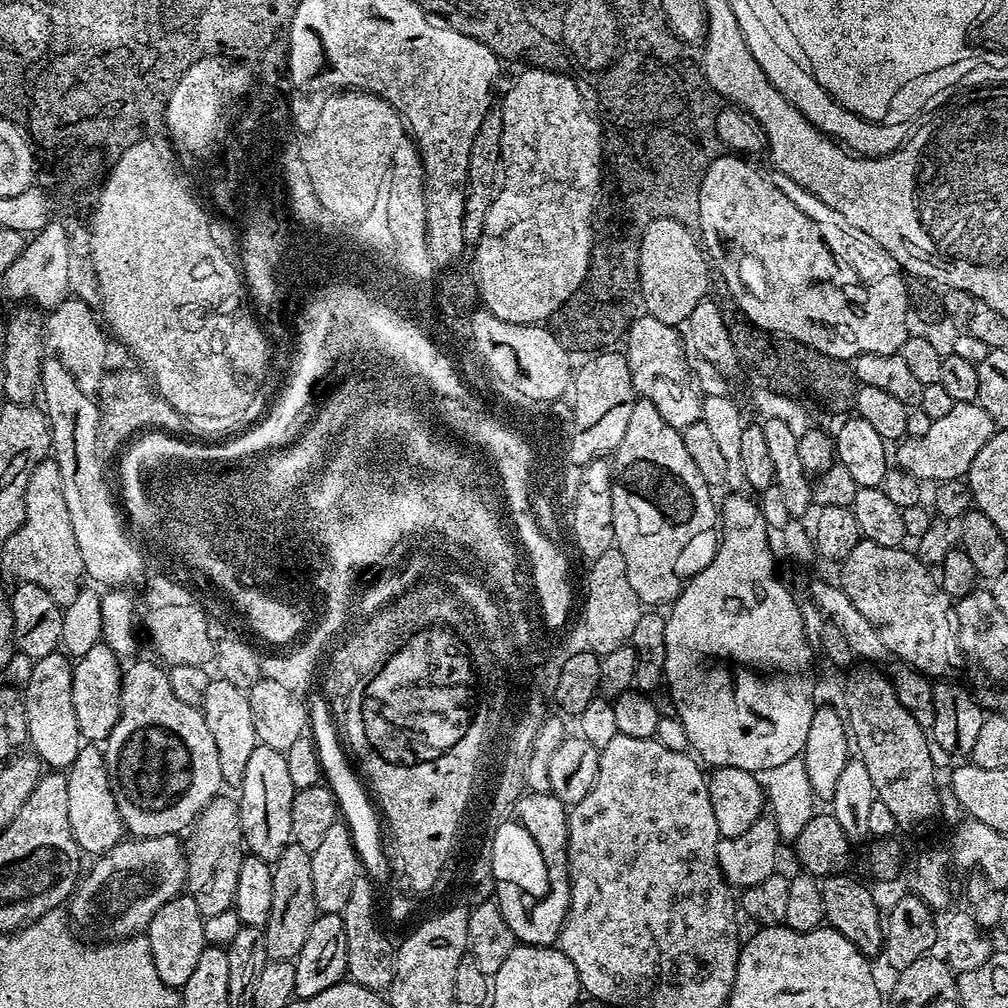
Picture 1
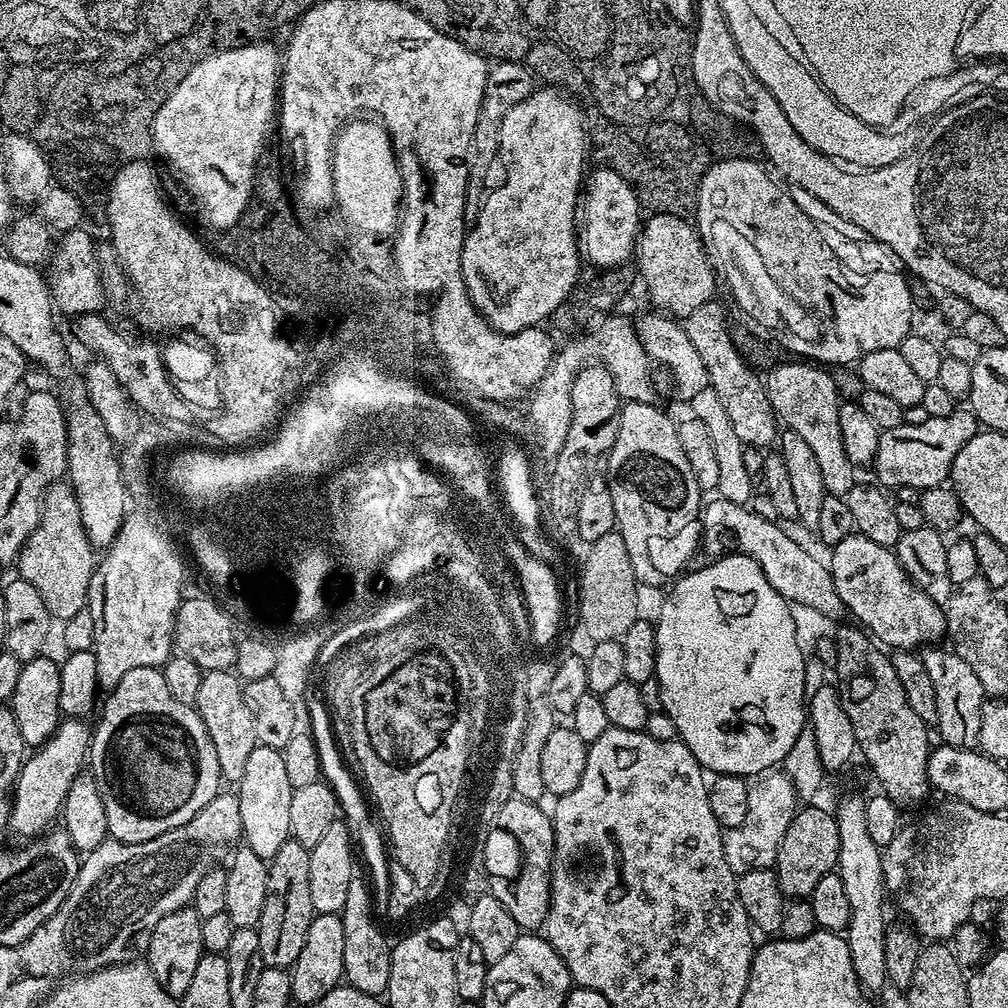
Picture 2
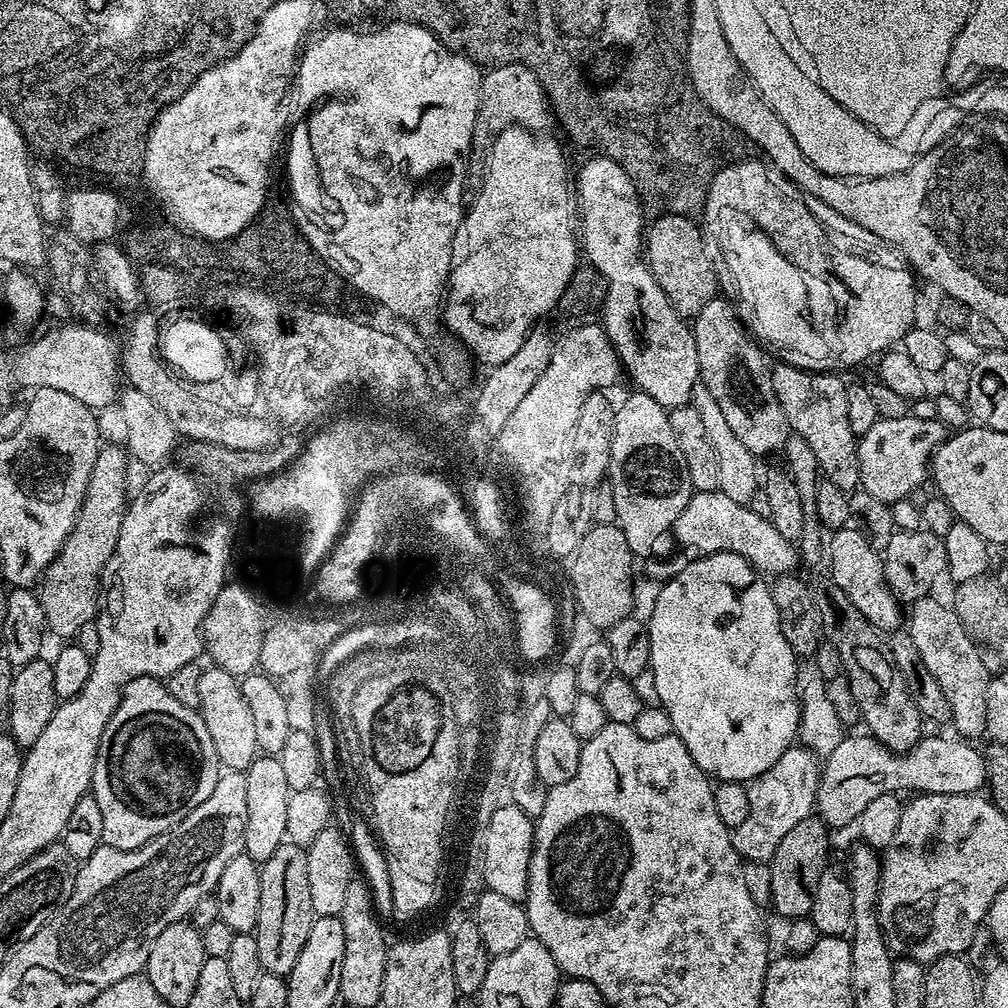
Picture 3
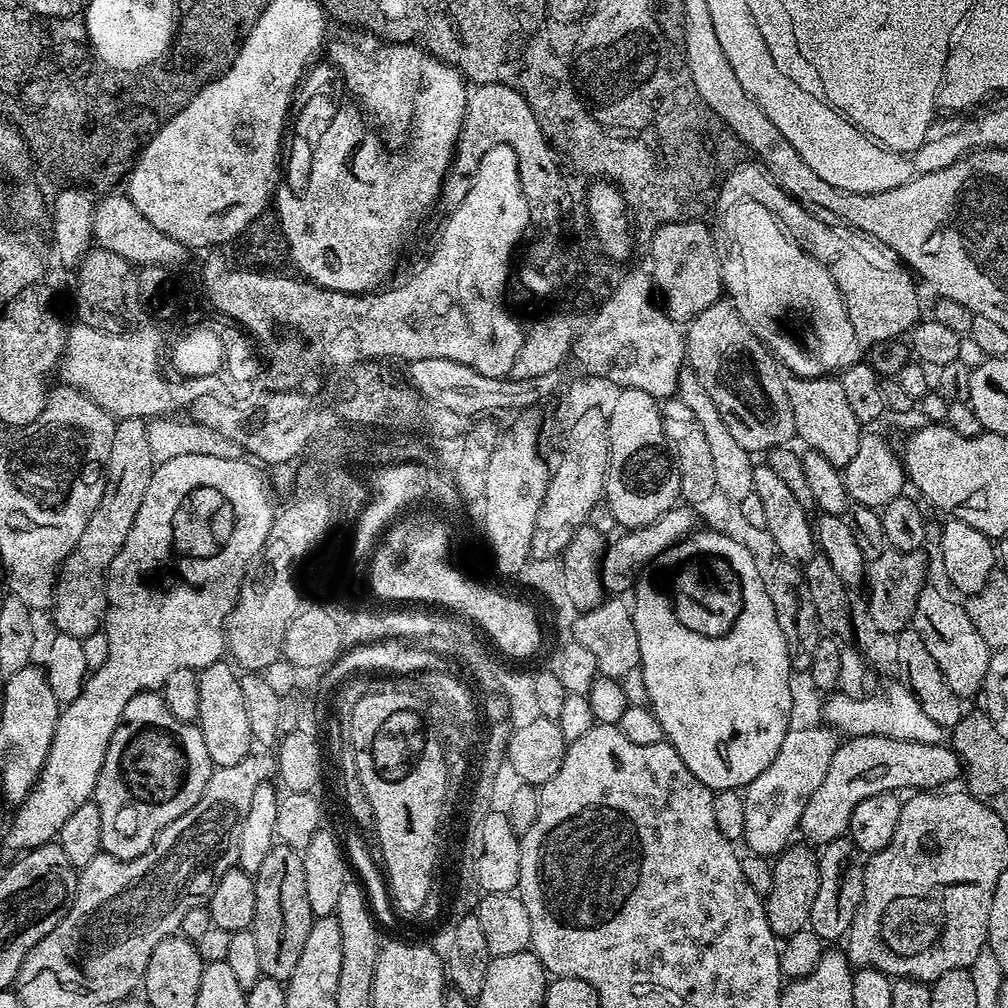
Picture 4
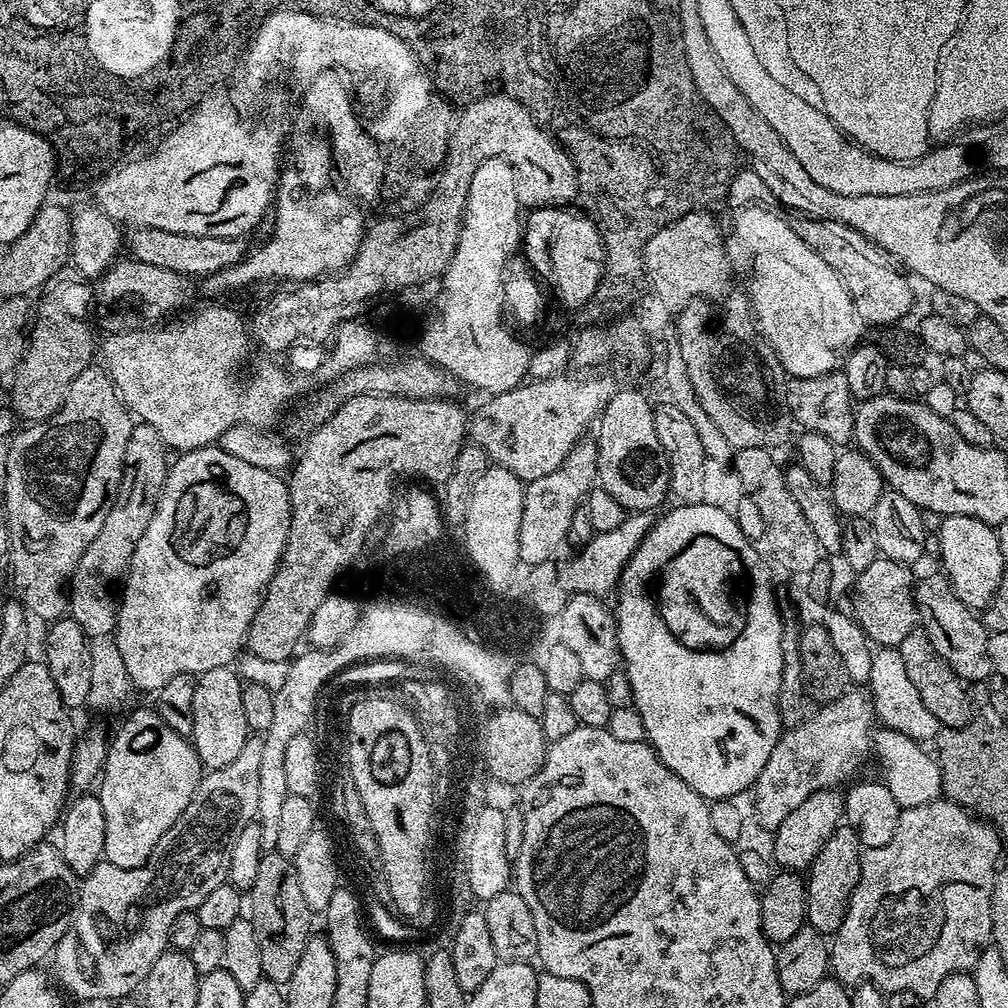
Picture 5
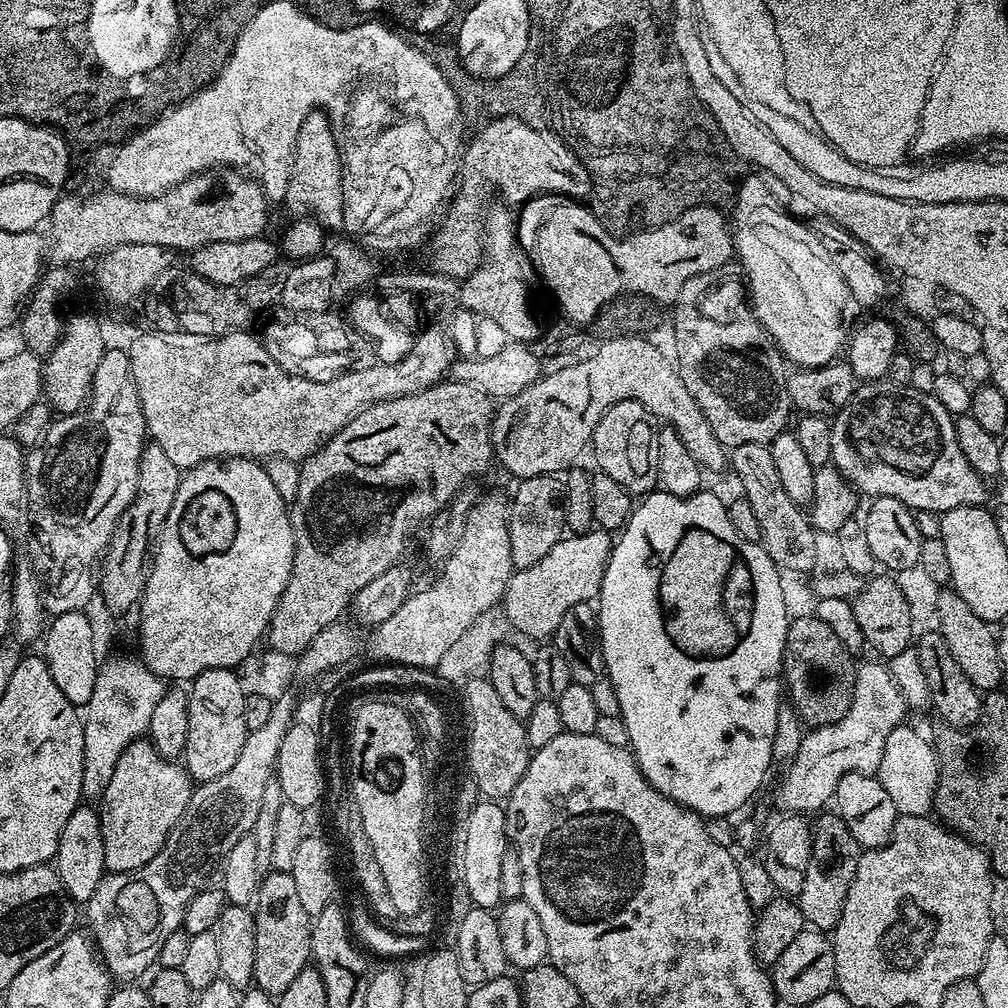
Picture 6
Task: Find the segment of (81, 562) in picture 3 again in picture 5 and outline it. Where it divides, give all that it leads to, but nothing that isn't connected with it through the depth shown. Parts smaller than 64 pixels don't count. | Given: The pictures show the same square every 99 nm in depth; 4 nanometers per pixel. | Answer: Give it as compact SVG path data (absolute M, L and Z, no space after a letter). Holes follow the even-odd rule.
M143 422L133 423L130 440L126 442L120 493L108 509L102 530L98 530L98 538L86 546L82 558L76 563L70 581L70 618L78 622L78 626L82 626L90 638L112 636L116 631L118 588L112 583L116 579L117 583L125 575L128 559L132 557L138 538L142 538L164 489L170 467L169 457L164 457L164 452L164 439L158 430L154 430L154 426Z

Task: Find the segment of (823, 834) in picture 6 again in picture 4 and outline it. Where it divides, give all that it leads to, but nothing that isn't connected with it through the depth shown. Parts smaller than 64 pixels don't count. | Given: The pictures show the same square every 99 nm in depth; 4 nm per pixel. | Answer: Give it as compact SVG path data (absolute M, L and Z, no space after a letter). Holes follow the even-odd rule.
M847 835L823 845L818 855L820 858L818 895L814 898L814 906L810 906L808 927L814 934L820 936L821 941L829 942L828 940L836 939L839 941L847 937L850 922L854 922L854 914L858 910L858 902L862 902L865 861L856 843Z

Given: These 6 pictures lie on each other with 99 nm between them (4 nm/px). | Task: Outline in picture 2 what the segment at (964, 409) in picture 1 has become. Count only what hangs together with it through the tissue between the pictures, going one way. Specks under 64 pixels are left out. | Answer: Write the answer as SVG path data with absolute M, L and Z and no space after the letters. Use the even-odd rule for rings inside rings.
M957 410L946 418L929 416L926 422L902 423L897 428L885 428L880 433L874 461L875 479L888 490L900 487L923 490L943 485L951 477L952 463L954 458L958 458L958 450L962 450L962 446L966 446L977 431L978 421L968 410Z

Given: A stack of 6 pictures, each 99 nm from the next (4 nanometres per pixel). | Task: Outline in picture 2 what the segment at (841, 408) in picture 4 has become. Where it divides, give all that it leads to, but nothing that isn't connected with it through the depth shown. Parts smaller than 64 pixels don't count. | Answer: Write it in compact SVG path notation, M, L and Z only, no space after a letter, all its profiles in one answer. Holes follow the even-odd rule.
M816 362L800 363L804 364L777 363L769 367L763 377L764 389L768 391L779 423L786 426L787 431L798 434L798 438L802 438L802 442L814 450L814 458L818 458L818 467L822 469L825 493L844 496L858 482L858 468L850 462L850 458L846 458L846 449L842 447L842 429L838 427L842 397L833 373L827 367Z

